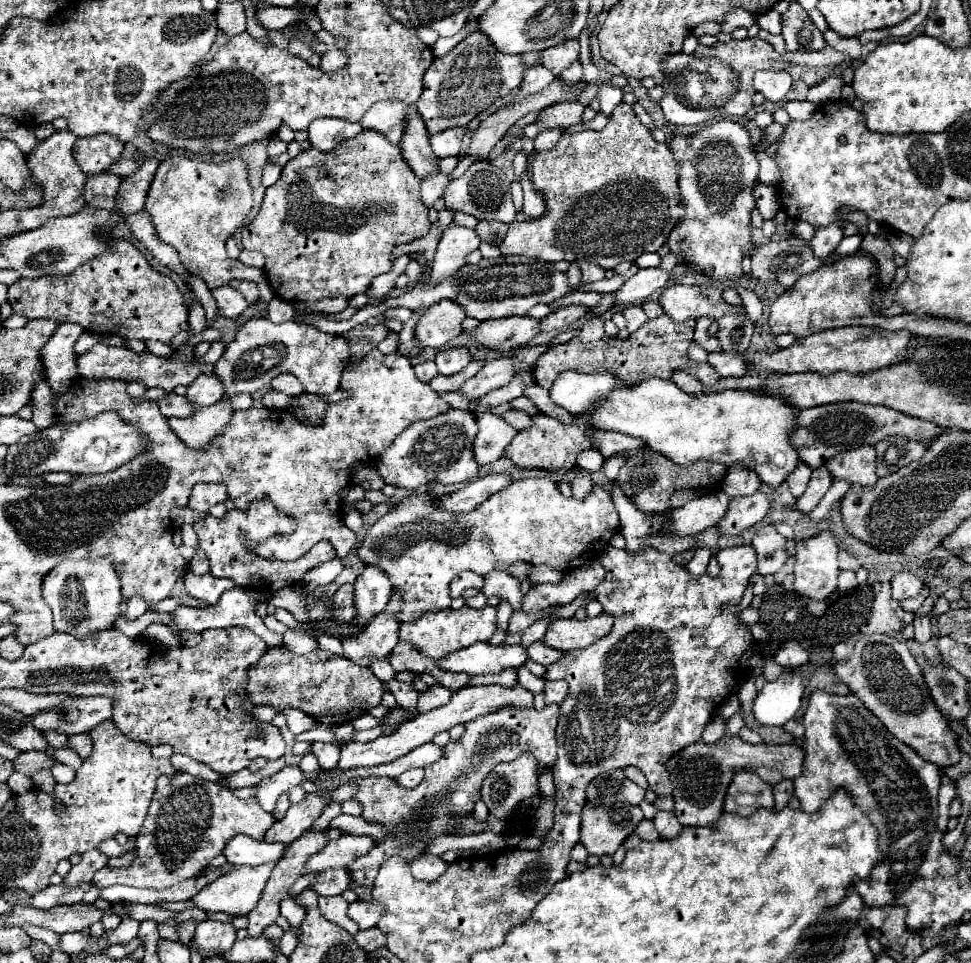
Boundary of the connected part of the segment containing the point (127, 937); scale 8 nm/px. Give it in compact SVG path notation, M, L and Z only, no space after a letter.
M126 917L126 919L122 919L122 923L120 923L116 929L112 929L112 931L104 931L100 937L106 937L106 939L110 941L110 945L126 943L126 941L132 941L132 939L136 937L138 927L140 927L140 923L138 923L136 919Z

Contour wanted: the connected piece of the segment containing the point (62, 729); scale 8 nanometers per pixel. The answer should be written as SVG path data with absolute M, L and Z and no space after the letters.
M68 697L58 707L32 715L30 723L38 731L56 731L72 737L92 731L110 717L112 705L108 697Z

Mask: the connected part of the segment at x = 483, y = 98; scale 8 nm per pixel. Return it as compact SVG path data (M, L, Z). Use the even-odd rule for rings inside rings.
M474 31L470 33L462 43L458 43L448 55L434 59L434 65L426 71L426 81L424 81L424 93L418 99L416 107L420 117L424 119L428 133L438 133L450 127L466 127L478 113L486 111L494 101L508 97L508 95L516 95L522 89L524 83L524 71L526 71L526 63L522 59L522 55L506 55L500 53L492 41L486 37L486 33L482 31Z

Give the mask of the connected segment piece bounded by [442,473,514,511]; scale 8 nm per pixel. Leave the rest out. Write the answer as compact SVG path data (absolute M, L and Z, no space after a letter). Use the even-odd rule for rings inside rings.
M490 473L484 477L476 477L470 483L466 483L462 489L444 497L442 505L444 509L456 509L456 511L476 509L490 495L502 491L506 485L512 485L512 481L514 479L510 473Z

